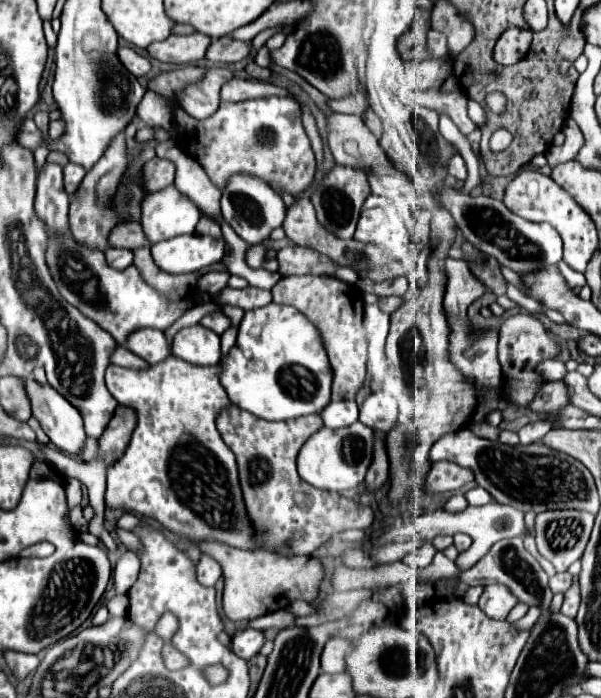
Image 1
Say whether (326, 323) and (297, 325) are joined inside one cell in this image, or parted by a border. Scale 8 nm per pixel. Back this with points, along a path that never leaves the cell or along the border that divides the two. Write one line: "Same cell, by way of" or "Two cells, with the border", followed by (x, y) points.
Two cells, with the border (273, 302), (298, 309), (321, 332), (333, 370), (332, 402)

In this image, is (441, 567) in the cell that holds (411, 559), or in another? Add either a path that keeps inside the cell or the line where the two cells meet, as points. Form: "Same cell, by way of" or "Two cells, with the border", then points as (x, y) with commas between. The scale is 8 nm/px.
Two cells, with the border (418, 572), (420, 570), (425, 569), (425, 567), (428, 567), (432, 563), (434, 556), (438, 552)

